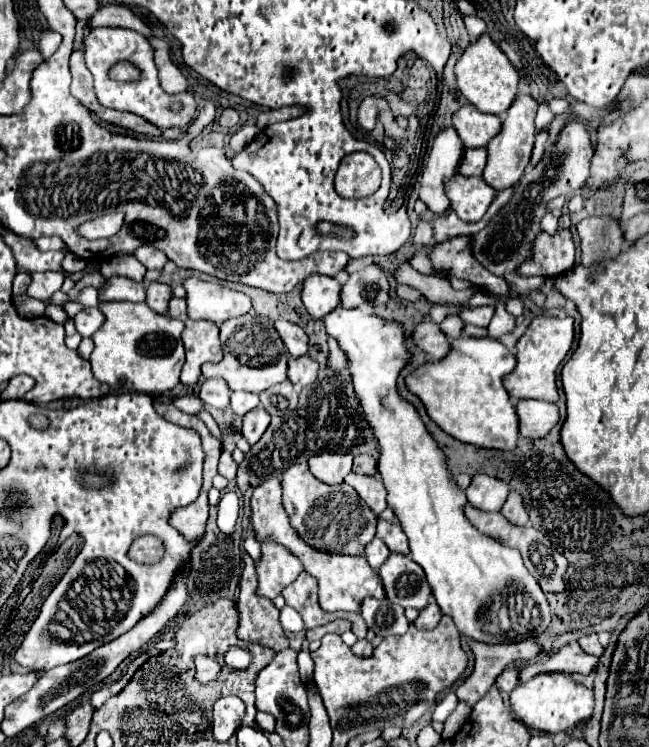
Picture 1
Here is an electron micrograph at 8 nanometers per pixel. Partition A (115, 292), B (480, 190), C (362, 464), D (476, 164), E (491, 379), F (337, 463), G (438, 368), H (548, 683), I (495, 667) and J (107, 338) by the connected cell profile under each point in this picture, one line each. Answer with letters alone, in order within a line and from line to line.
A
B
C
D
E G
F
H
I
J

